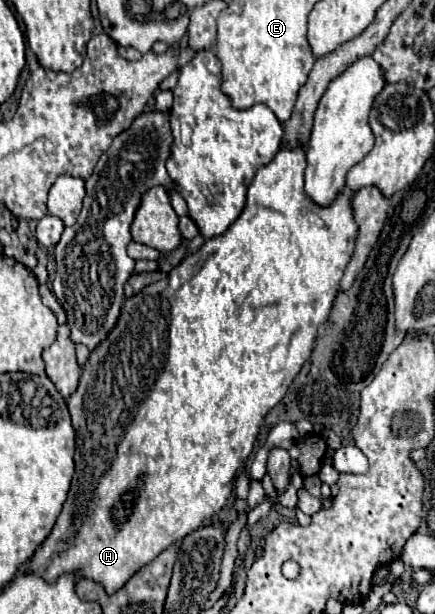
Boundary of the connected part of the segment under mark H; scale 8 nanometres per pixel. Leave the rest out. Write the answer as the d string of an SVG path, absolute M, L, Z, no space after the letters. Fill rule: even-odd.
M283 145L271 163L257 169L255 179L247 191L247 203L245 203L243 213L223 235L207 239L205 245L199 251L185 257L169 273L167 279L161 279L161 281L145 287L141 293L137 293L135 297L125 301L119 323L109 333L109 337L91 353L89 363L85 365L85 369L81 373L79 387L67 401L69 413L73 419L73 427L77 433L75 475L73 475L69 497L63 505L63 511L61 511L53 531L49 533L49 537L37 547L35 555L31 557L29 571L41 575L49 583L55 583L57 577L63 573L81 573L83 577L89 577L89 579L95 579L97 583L101 583L107 593L115 593L119 587L123 587L123 583L127 583L127 579L131 579L131 575L135 575L135 571L139 571L139 567L147 565L171 543L181 541L185 535L199 529L207 519L211 519L217 511L221 511L221 507L225 505L227 497L233 491L233 481L237 477L239 467L243 467L243 459L249 459L249 455L253 451L253 445L255 445L255 439L259 435L259 427L263 425L265 415L283 399L291 381L301 371L303 363L309 359L317 331L327 321L327 317L333 309L333 301L339 293L339 281L353 255L355 241L359 235L359 227L355 223L353 207L351 207L353 193L341 191L333 199L333 203L327 207L313 203L305 193L305 181L303 181L305 167L307 167L305 147L297 145L291 149L291 147ZM141 473L145 473L147 479L143 485L143 493L139 495L139 499L135 499L133 515L125 525L117 525L111 519L111 509L121 499L123 491L129 491L131 487L135 487L135 479Z

